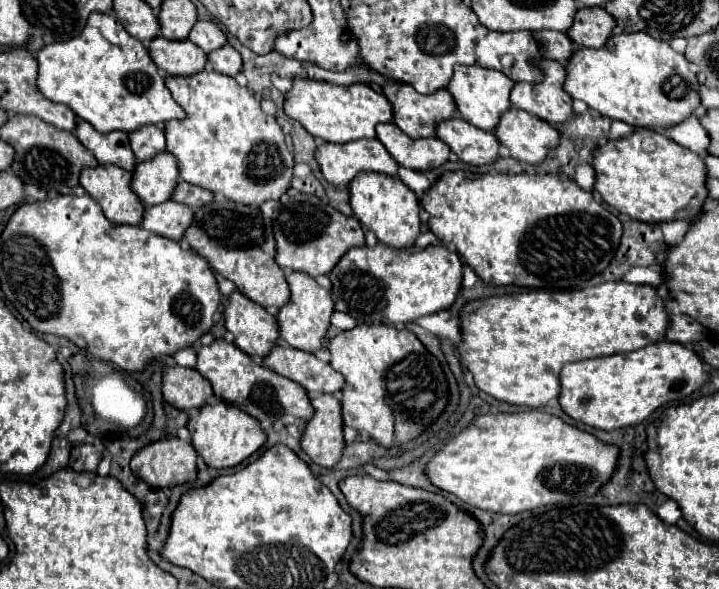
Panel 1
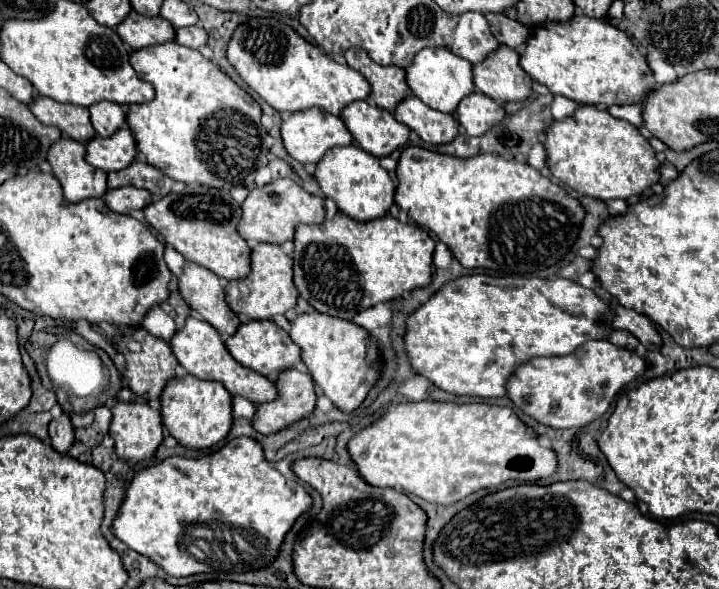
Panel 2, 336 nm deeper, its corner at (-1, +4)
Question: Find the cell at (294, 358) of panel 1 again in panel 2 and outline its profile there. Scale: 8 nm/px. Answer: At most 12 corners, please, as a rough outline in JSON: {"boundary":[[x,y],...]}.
{"boundary":[[271,321],[241,323],[225,347],[269,379],[301,363]]}

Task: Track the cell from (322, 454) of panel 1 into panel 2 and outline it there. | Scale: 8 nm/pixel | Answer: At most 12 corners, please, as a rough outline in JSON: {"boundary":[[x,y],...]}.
{"boundary":[[303,369],[279,371],[277,399],[257,405],[251,425],[269,435],[315,409]]}

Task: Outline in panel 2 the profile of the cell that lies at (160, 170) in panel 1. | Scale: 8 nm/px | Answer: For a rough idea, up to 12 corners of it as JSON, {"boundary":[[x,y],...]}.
{"boundary":[[127,127],[87,141],[87,163],[105,173],[137,155]]}

